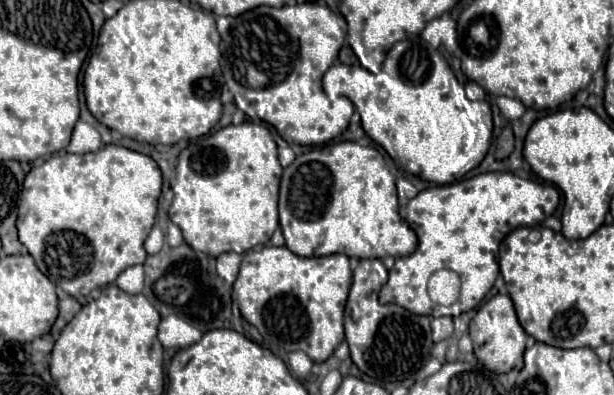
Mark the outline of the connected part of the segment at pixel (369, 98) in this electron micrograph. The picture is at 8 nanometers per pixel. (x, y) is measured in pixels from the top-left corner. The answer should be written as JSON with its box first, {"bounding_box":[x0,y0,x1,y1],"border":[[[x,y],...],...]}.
{"bounding_box":[323,36,493,184],"border":[[[419,36],[397,42],[387,52],[387,58],[379,74],[372,74],[359,66],[333,64],[323,76],[323,90],[329,98],[333,98],[335,94],[347,96],[353,102],[355,111],[361,116],[363,130],[387,150],[387,154],[395,160],[395,164],[401,170],[421,180],[435,184],[457,182],[467,172],[477,168],[489,150],[493,132],[491,106],[485,100],[480,102],[469,100],[465,96],[464,85],[451,72],[445,58]]]}

